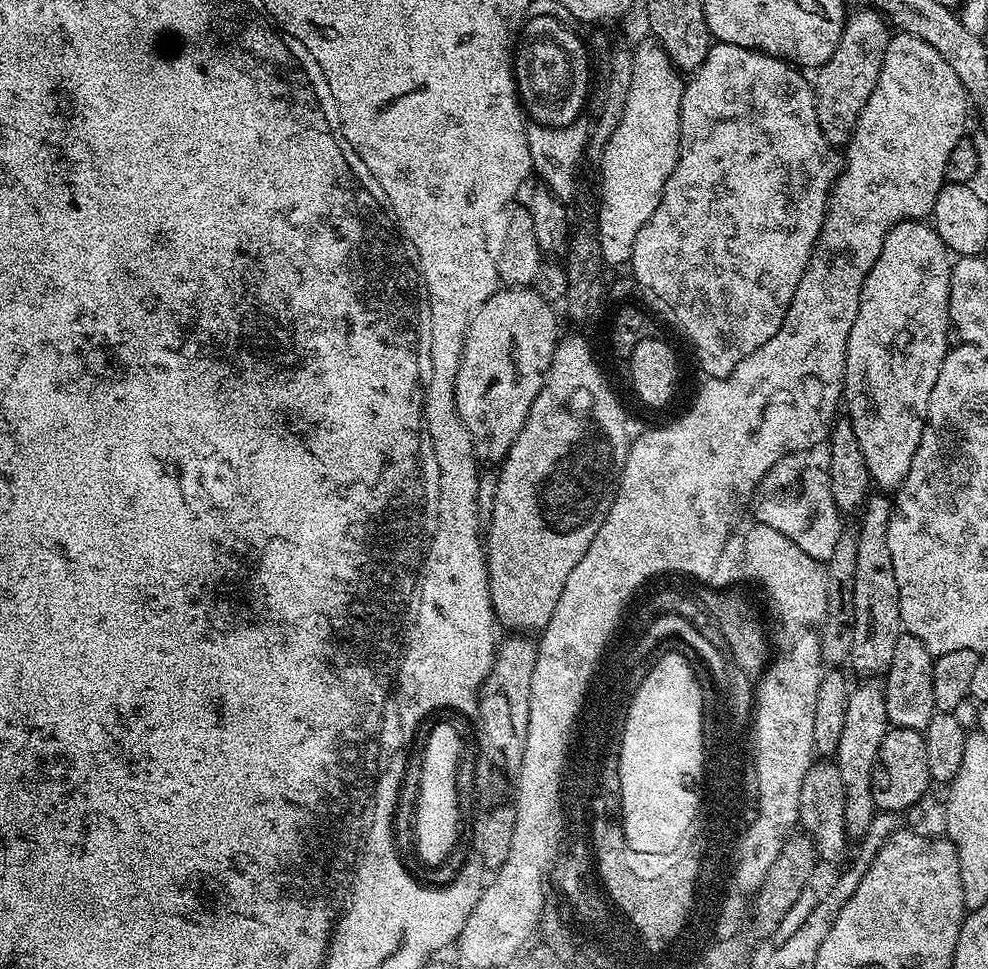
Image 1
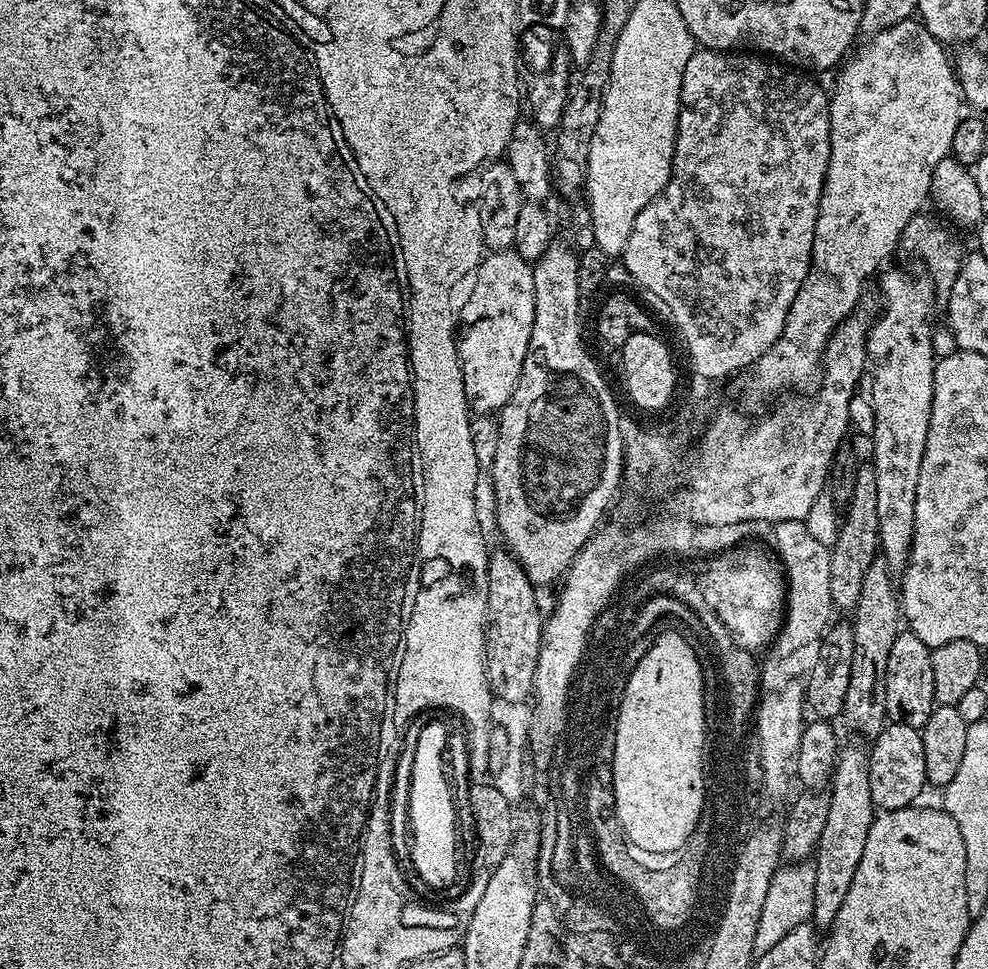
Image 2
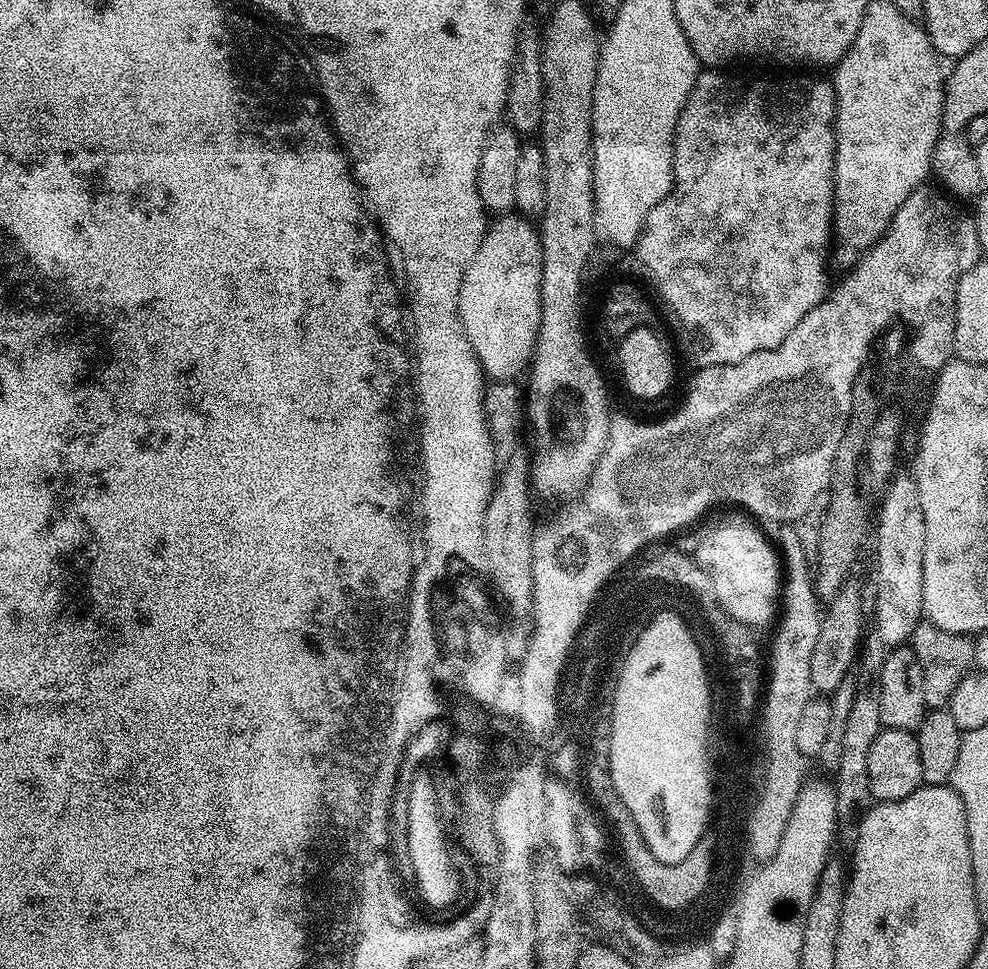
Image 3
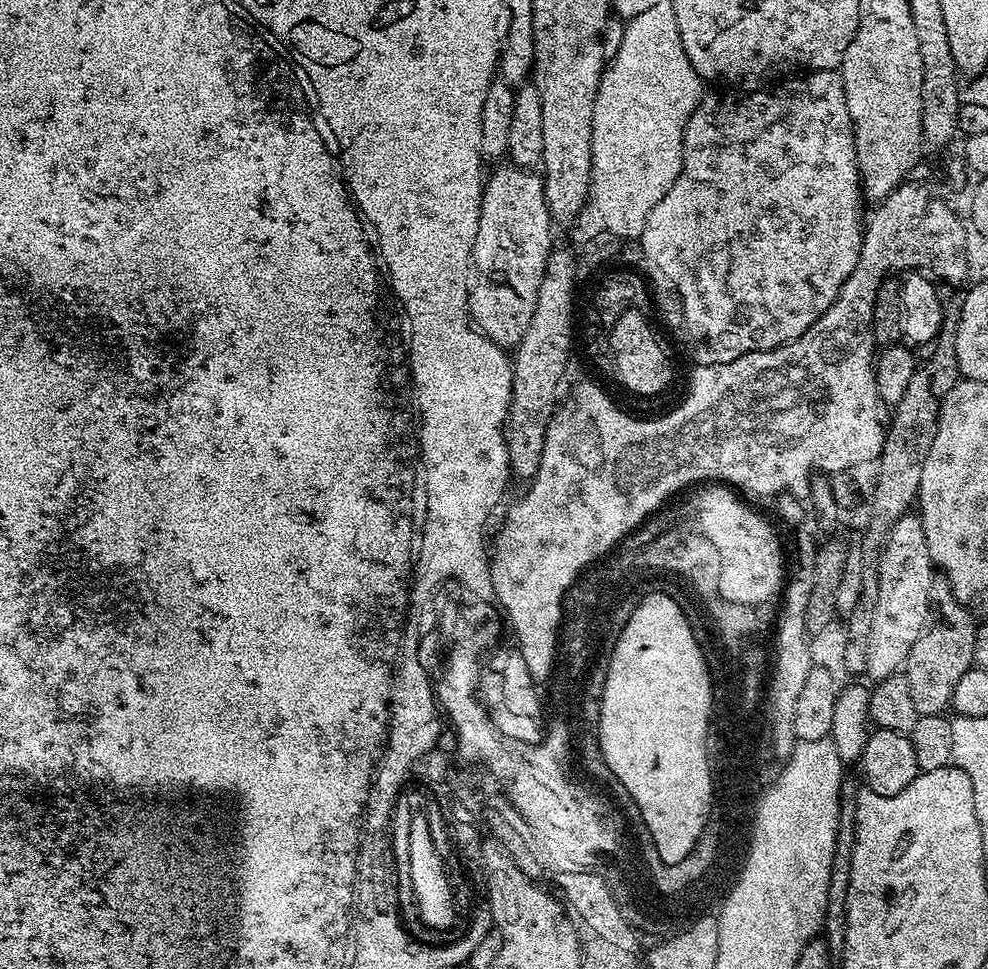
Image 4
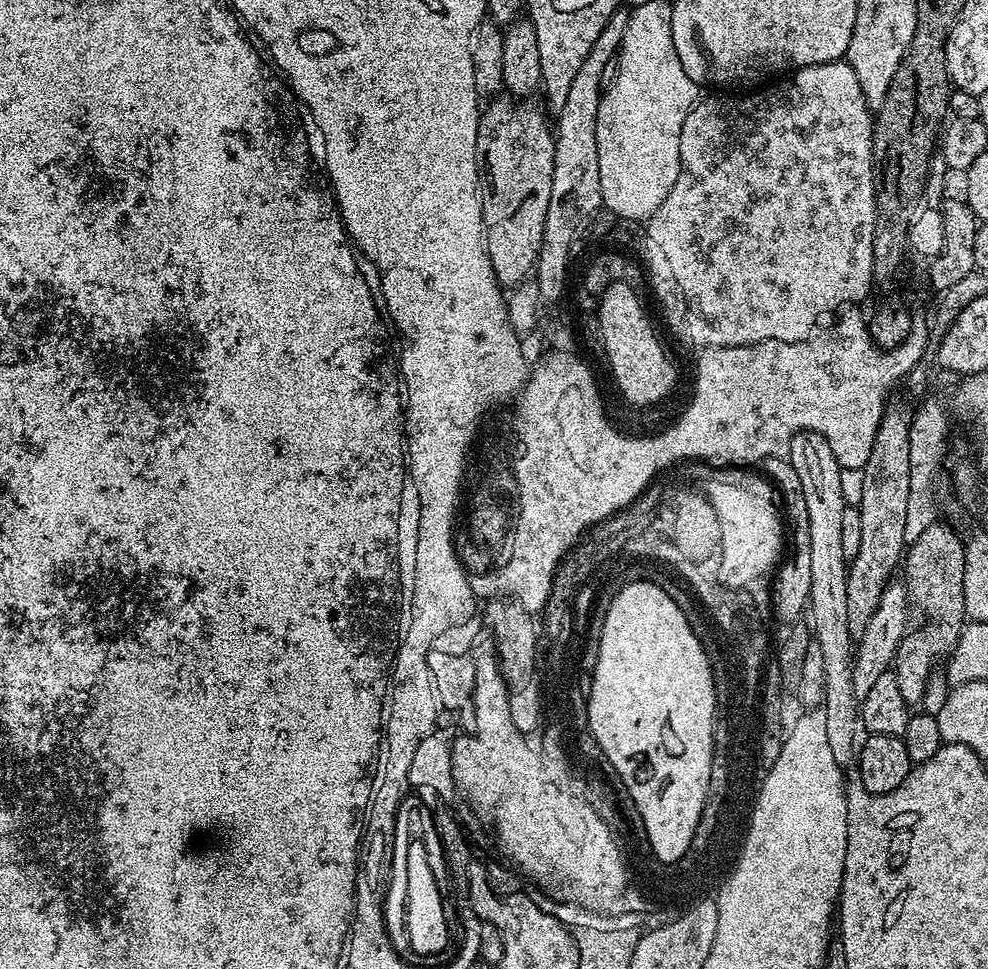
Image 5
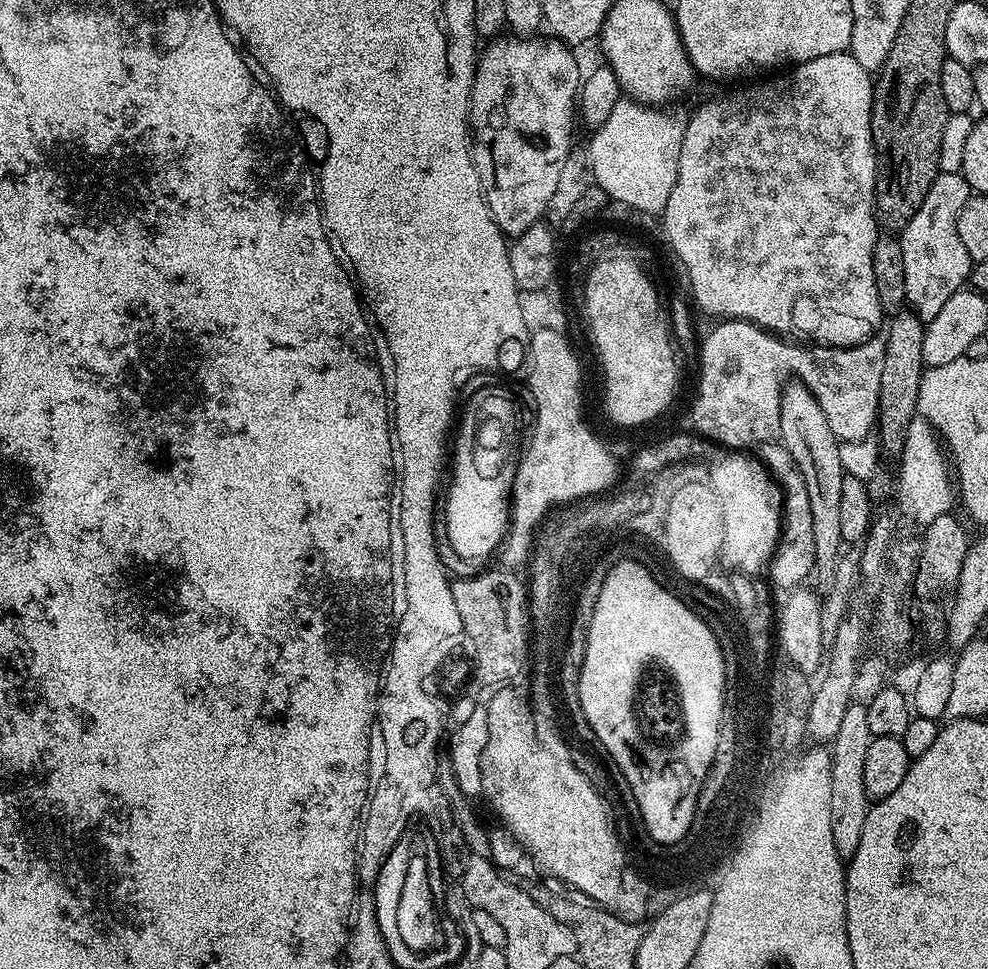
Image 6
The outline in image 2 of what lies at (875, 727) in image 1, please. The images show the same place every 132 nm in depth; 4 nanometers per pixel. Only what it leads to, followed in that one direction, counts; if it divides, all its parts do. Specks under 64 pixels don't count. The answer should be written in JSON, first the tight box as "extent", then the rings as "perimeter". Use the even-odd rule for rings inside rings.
{"extent":[811,743,874,926],"perimeter":[[[841,743],[836,753],[836,768],[832,771],[830,814],[822,838],[814,853],[816,873],[814,874],[814,910],[811,923],[816,926],[831,926],[842,910],[842,901],[850,890],[850,882],[862,862],[862,849],[866,847],[866,834],[870,834],[874,805],[870,798],[870,778],[868,777],[869,749],[860,744]]]}

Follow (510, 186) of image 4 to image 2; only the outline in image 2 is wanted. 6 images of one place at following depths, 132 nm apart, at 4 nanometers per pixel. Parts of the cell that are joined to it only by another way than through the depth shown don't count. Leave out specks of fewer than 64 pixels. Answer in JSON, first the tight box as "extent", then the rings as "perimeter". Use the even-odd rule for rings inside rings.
{"extent":[458,250,536,414],"perimeter":[[[492,250],[481,259],[478,267],[475,269],[476,285],[472,288],[472,293],[468,296],[468,301],[464,304],[464,309],[459,309],[458,320],[458,347],[460,349],[460,365],[464,374],[464,388],[468,394],[468,407],[476,414],[496,414],[507,408],[512,400],[518,382],[522,378],[524,363],[528,357],[529,350],[532,349],[532,331],[534,330],[536,318],[536,287],[534,286],[534,268],[529,261],[525,260],[519,252],[515,250]]]}

